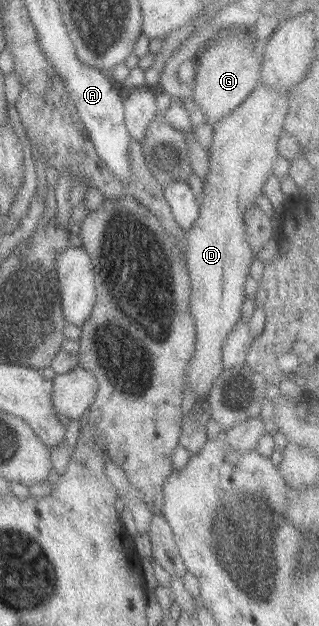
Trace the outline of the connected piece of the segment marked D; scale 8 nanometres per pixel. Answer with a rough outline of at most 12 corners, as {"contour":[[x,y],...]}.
{"contour":[[256,89],[213,126],[185,232],[205,405],[240,317],[244,210],[280,156],[286,95]]}

